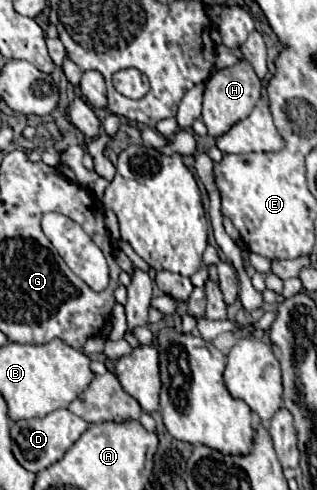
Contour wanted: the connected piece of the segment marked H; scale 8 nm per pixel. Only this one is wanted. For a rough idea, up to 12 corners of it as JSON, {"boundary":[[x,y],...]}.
{"boundary":[[249,61],[213,73],[203,123],[217,139],[245,119],[263,85]]}

